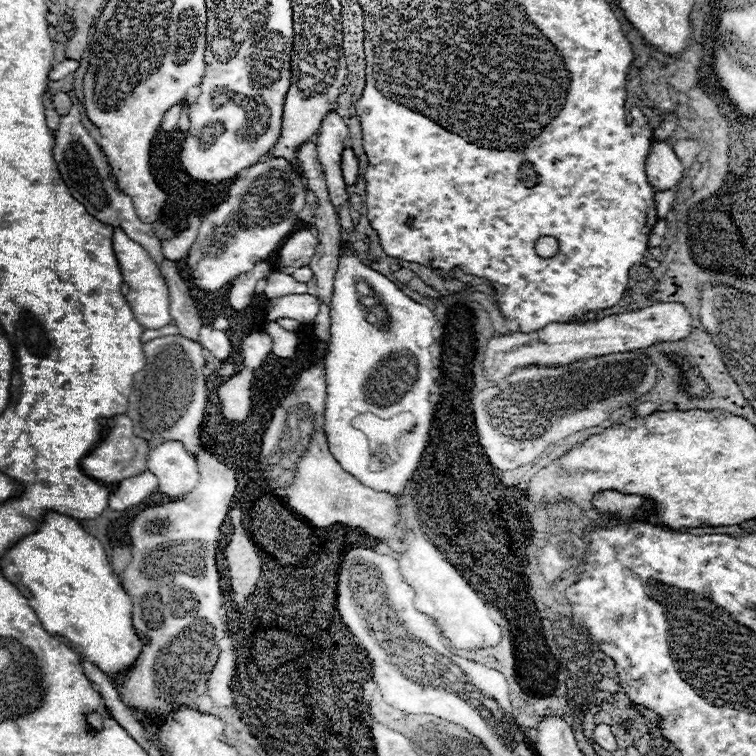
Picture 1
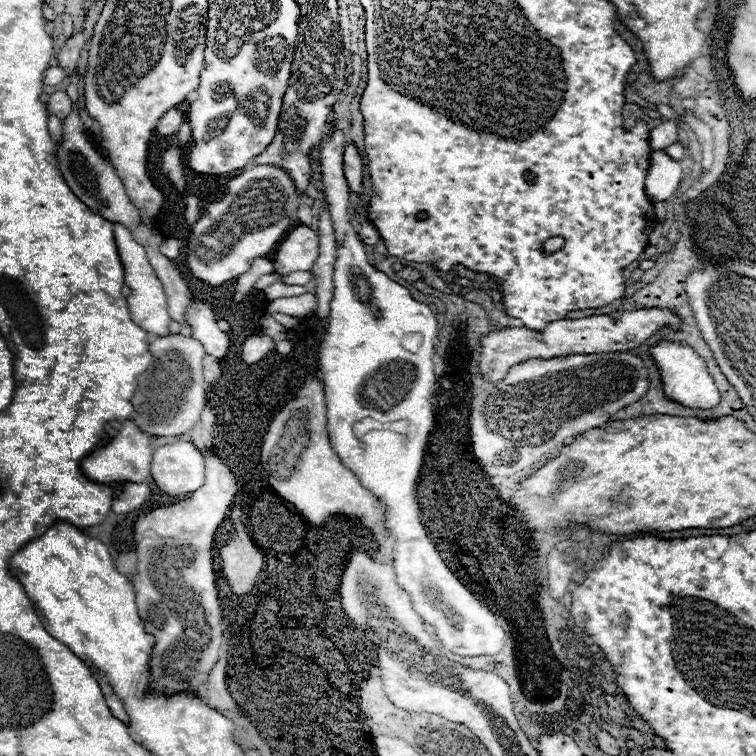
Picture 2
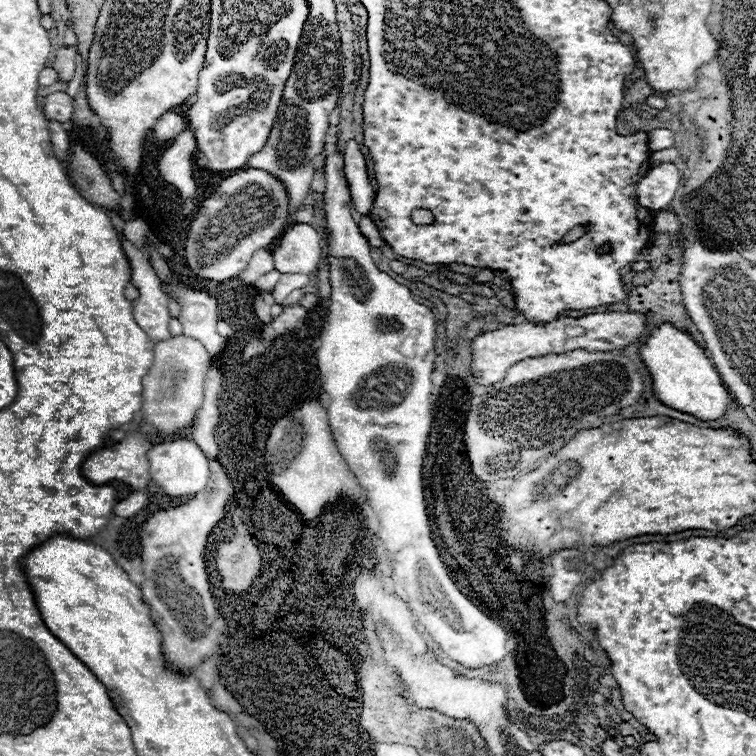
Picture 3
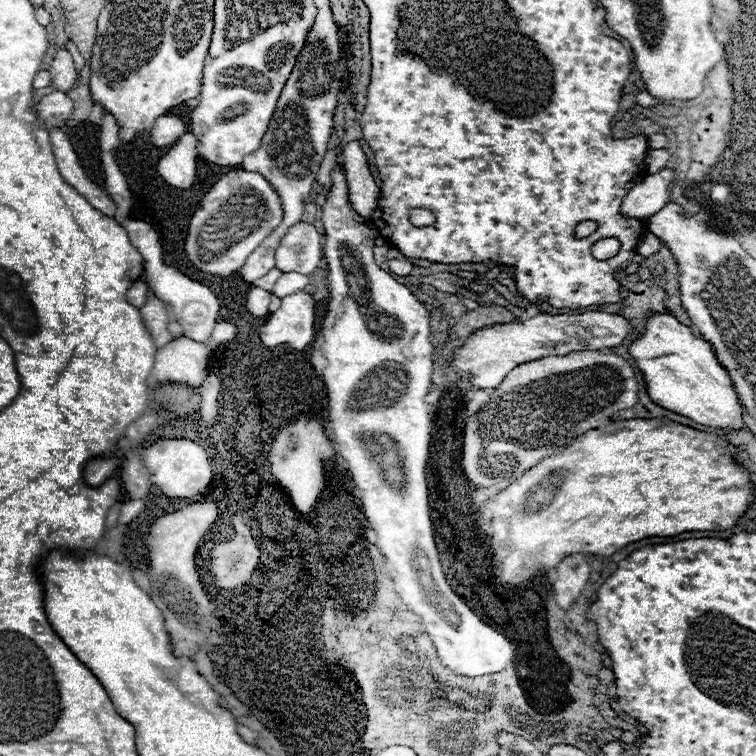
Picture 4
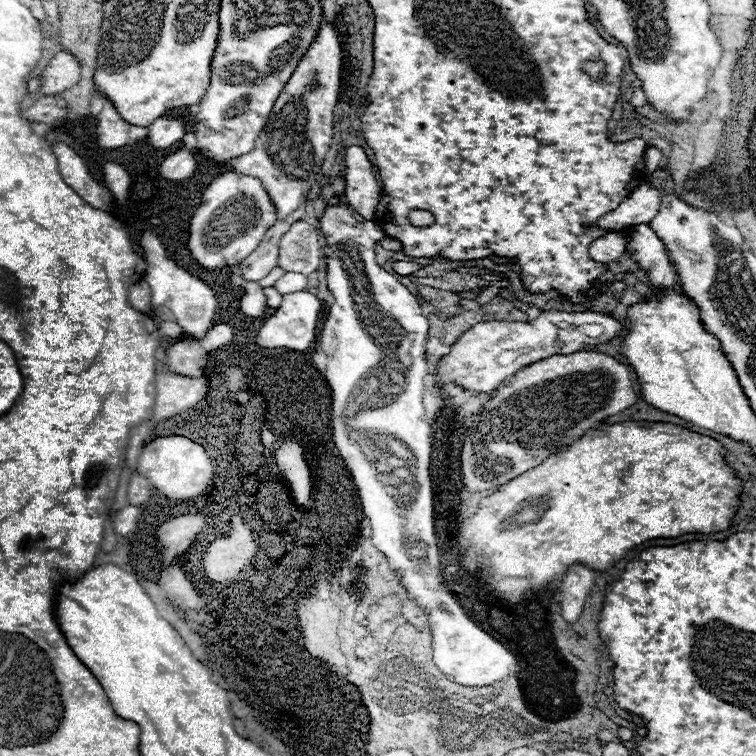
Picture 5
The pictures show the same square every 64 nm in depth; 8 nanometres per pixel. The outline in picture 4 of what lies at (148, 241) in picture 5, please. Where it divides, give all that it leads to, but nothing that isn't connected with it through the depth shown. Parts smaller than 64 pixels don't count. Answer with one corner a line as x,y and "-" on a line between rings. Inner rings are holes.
126,220
126,222
122,222
122,226
128,232
132,246
144,256
146,278
148,278
154,294
170,306
176,322
184,328
184,336
188,336
196,342
206,342
212,336
212,330
214,330
216,318
218,318
218,308
220,308
218,298
214,296
214,292
208,286
188,278
178,268
164,262
164,248
162,248
160,236
150,224
140,222
140,220

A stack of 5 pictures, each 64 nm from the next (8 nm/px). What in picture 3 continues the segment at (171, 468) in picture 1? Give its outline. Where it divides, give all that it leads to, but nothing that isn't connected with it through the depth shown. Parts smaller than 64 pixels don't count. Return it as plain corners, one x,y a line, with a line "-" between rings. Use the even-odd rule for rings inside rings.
174,440
156,444
148,450
148,462
150,462
150,478
168,496
195,494
201,491
209,477
209,460
192,440

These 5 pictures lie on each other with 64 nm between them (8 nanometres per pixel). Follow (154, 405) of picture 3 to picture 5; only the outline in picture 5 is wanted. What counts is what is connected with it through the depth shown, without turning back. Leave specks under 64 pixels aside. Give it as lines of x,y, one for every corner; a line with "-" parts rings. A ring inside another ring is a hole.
184,340
176,342
166,352
166,364
168,370
182,374
182,376
202,376
202,368
206,366
208,352
196,344
196,340

